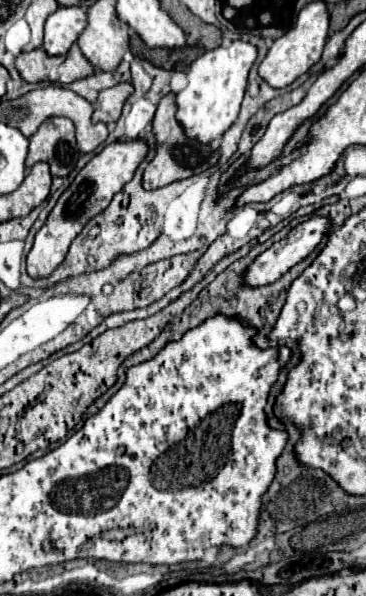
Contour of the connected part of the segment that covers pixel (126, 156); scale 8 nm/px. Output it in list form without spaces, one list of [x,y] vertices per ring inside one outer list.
[[[133,139],[133,141],[115,141],[109,143],[103,151],[99,151],[75,177],[75,181],[61,193],[57,205],[49,213],[45,225],[37,231],[35,243],[27,255],[27,273],[33,279],[47,277],[67,255],[69,245],[73,239],[81,233],[81,229],[87,225],[89,219],[93,219],[97,213],[107,209],[115,193],[123,189],[125,183],[133,179],[135,169],[139,163],[147,157],[149,145],[143,139]]]

